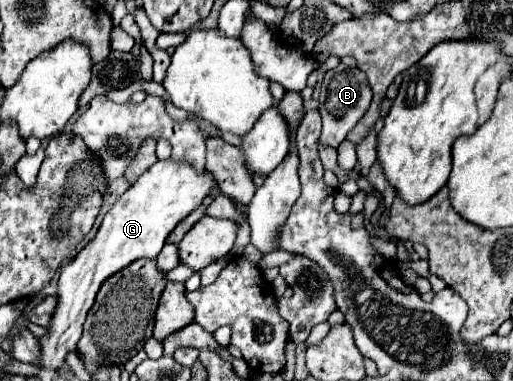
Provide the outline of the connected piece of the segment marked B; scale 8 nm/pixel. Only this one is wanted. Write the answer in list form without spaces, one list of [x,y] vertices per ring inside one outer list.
[[[339,63],[335,69],[325,73],[325,79],[321,83],[321,99],[319,99],[319,111],[323,115],[323,133],[321,133],[321,145],[327,147],[339,147],[347,133],[355,127],[355,123],[365,115],[371,103],[371,87],[367,83],[367,75],[357,67],[347,67]]]

